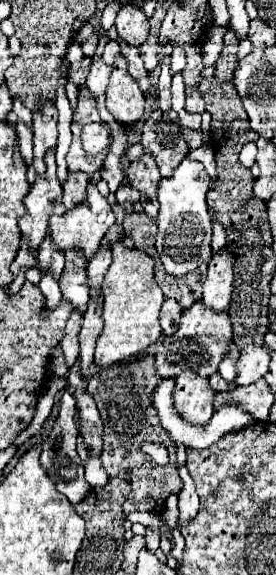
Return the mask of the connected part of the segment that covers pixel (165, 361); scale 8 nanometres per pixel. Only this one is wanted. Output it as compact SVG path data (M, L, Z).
M196 301L190 309L182 313L178 331L170 337L164 337L164 341L160 343L156 353L156 369L164 379L174 379L182 371L188 371L188 369L198 371L196 365L202 365L202 377L210 377L218 371L218 365L224 359L230 343L232 343L232 323L228 313L206 309L202 301Z

